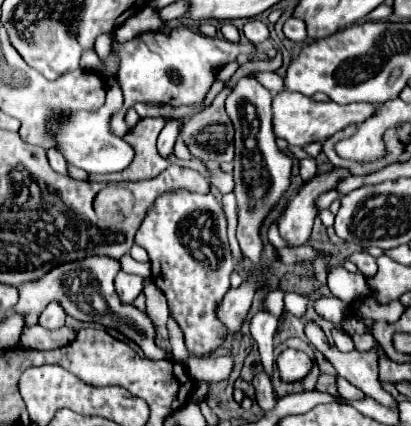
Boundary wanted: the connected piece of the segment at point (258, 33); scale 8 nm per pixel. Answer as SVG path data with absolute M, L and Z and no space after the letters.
M250 19L246 25L244 25L244 35L248 41L252 43L262 43L268 39L270 31L268 31L268 25L258 21L258 19Z

